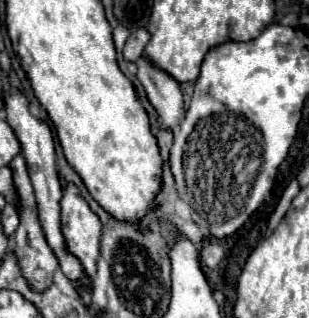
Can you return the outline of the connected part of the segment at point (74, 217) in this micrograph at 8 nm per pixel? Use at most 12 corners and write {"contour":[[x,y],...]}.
{"contour":[[74,183],[64,187],[62,233],[88,277],[102,223]]}

